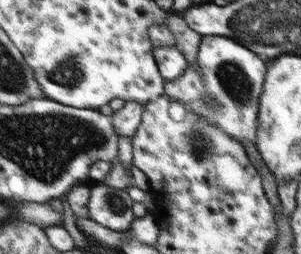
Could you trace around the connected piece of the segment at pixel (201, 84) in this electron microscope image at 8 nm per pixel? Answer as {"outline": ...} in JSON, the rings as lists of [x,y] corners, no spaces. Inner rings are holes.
{"outline":[[[202,36],[196,53],[196,65],[189,65],[185,74],[173,84],[166,83],[163,94],[191,105],[191,111],[219,126],[243,149],[247,142],[254,144],[258,139],[257,97],[262,93],[263,75],[266,75],[258,54],[251,53],[232,38]],[[206,103],[210,103],[211,107],[207,108]]]}

